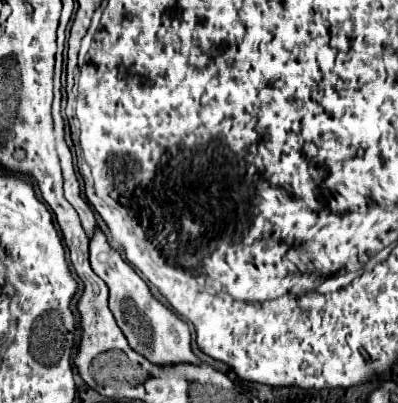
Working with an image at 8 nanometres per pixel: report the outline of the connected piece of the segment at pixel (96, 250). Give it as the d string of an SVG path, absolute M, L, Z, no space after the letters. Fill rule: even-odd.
M95 227L95 233L91 237L89 253L91 253L91 269L109 287L109 309L119 329L125 333L129 345L153 363L161 363L161 365L183 363L183 361L197 363L199 359L191 351L191 333L187 323L181 321L171 309L167 309L161 301L157 301L149 293L147 283L133 271L129 263L123 261L121 253L107 243L107 237L99 227Z

